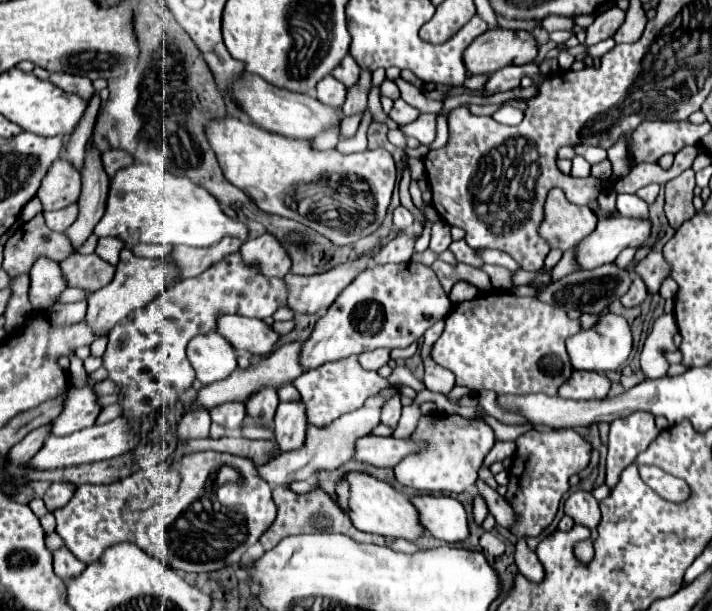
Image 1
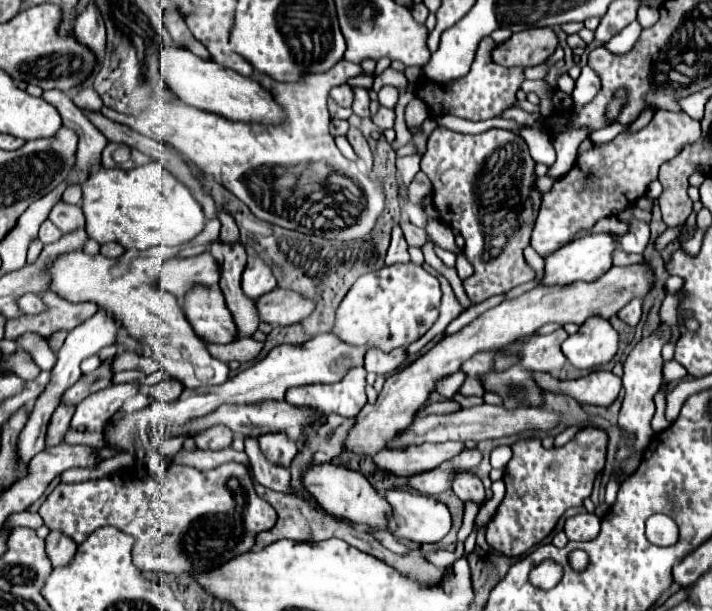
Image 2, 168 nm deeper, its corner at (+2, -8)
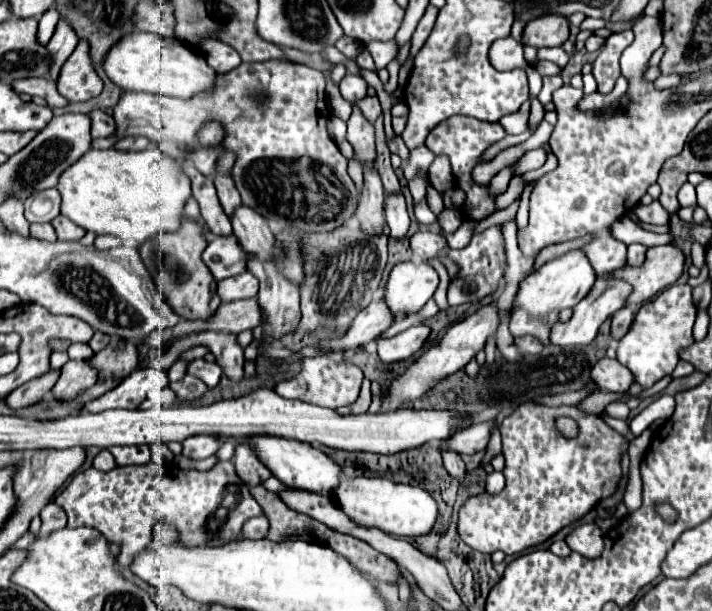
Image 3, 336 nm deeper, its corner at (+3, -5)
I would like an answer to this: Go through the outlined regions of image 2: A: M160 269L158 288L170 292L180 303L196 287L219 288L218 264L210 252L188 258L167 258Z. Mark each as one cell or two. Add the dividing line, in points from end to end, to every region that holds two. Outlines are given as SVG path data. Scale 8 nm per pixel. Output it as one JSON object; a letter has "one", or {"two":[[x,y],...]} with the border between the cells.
{"A":"one"}

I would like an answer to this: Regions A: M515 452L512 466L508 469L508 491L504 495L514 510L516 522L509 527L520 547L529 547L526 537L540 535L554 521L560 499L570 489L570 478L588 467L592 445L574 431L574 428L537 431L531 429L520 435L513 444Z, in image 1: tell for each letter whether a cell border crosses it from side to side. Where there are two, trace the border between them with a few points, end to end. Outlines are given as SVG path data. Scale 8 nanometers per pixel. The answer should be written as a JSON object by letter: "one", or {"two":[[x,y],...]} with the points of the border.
{"A":"one"}

